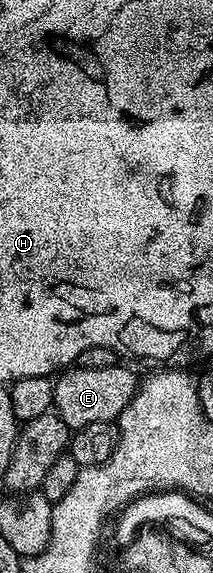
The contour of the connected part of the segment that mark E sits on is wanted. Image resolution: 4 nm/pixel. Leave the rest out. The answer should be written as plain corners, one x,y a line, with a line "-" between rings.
124,363
93,369
69,367
55,378
52,403
55,412
68,424
69,430
75,431
90,423
115,422
136,394
137,388
138,377
135,377

